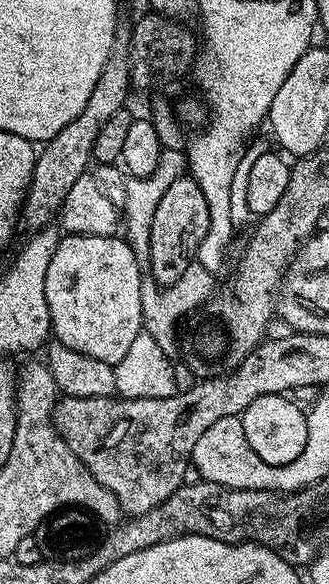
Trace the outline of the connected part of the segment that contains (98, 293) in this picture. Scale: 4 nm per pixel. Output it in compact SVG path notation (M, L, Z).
M66 234L59 237L56 252L52 252L52 260L48 263L48 277L44 280L50 328L57 345L67 346L72 348L72 352L80 352L92 360L100 360L113 367L120 360L124 360L128 347L136 341L138 334L143 333L141 312L143 281L143 267L136 260L125 237L83 234Z

